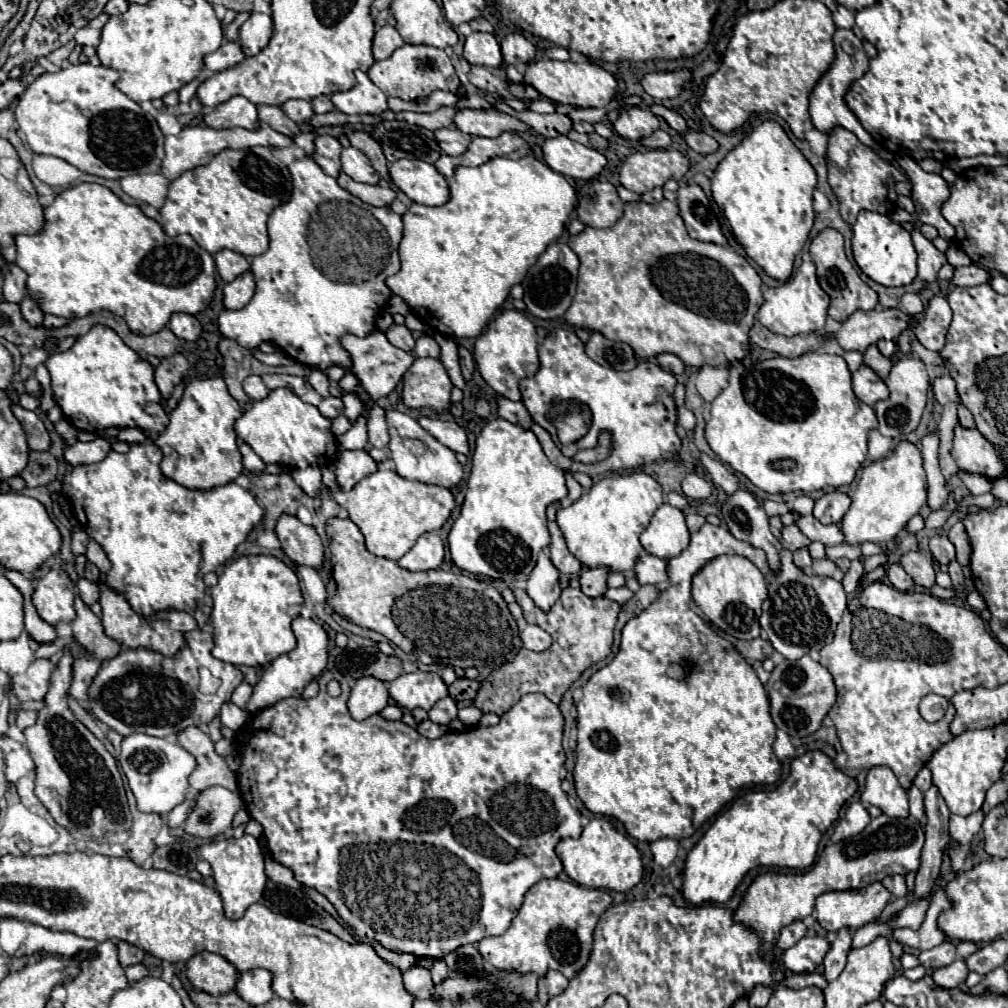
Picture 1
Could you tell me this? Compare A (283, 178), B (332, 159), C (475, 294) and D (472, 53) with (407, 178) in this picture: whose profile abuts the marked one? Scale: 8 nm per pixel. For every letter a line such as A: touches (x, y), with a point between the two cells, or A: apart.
A: apart
B: apart
C: touches (435, 205)
D: apart

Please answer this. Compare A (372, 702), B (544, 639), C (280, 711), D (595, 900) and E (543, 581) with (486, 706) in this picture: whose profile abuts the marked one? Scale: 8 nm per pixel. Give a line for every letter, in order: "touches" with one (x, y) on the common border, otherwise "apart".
A: apart
B: touches (545, 632)
C: touches (527, 694)
D: apart
E: touches (538, 606)

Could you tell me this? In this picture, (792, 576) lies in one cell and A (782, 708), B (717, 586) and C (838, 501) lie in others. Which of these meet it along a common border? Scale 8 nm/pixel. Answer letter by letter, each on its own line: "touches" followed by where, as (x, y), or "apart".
A: touches (798, 658)
B: touches (761, 606)
C: apart

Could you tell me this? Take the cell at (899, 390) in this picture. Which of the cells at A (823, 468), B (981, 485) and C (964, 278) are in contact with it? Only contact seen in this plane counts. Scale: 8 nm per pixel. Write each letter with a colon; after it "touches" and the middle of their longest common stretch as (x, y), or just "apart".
A: touches (876, 417)
B: apart
C: apart

